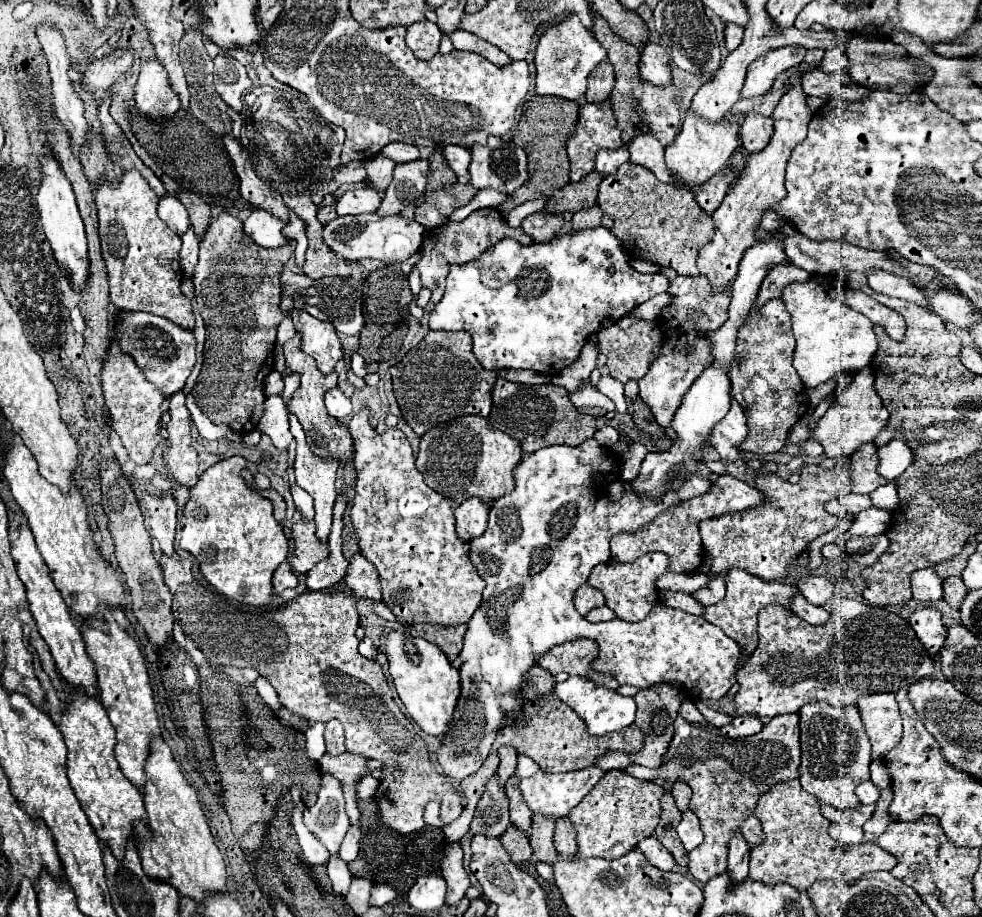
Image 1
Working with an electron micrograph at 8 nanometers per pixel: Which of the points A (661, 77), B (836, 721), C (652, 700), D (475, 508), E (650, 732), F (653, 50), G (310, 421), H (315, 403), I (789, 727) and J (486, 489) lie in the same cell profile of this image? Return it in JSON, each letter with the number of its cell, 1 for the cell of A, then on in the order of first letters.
{"A":1,"B":2,"C":3,"D":4,"E":3,"F":1,"G":5,"H":5,"I":6,"J":7}

